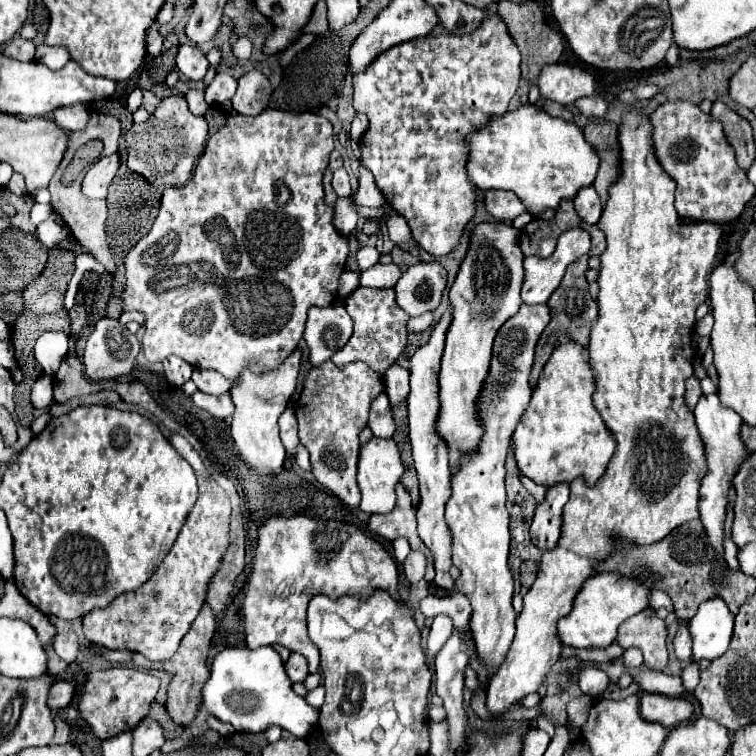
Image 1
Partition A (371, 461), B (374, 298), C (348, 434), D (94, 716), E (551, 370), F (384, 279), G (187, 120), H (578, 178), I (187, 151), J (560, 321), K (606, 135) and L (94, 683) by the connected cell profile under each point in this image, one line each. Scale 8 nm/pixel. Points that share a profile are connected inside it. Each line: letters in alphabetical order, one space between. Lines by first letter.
A
B
C
D L
E
F
G I
H
J
K

